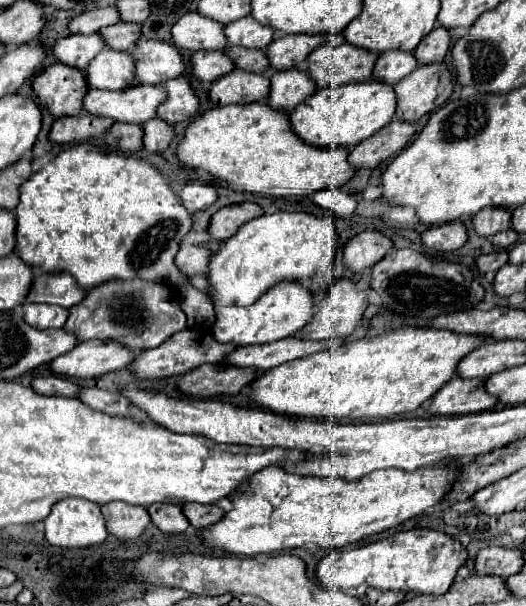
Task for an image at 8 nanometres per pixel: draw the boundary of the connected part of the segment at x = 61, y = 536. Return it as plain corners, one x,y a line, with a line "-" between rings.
67,497
51,507
51,513
45,517
45,537
51,545
57,547
87,547
103,543
107,537
105,519
97,503
85,501
79,497

